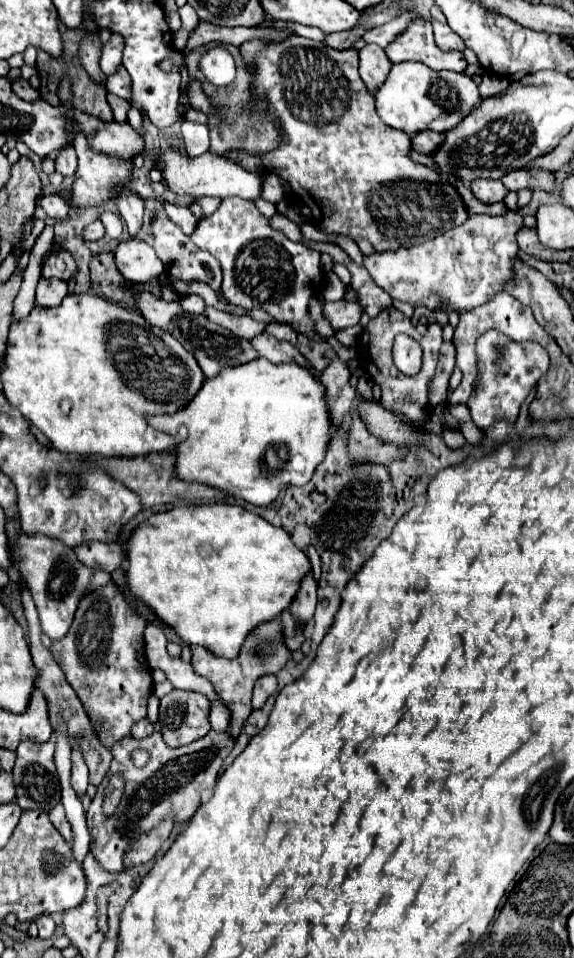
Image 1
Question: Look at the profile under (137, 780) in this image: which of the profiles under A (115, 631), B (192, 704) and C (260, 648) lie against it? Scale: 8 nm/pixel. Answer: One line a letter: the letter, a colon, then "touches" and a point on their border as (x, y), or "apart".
A: touches (118, 740)
B: touches (183, 745)
C: touches (229, 735)

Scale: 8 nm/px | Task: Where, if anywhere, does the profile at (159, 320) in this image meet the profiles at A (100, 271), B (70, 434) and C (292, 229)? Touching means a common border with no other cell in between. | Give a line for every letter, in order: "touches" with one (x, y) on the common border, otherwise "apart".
A: touches (134, 299)
B: touches (175, 338)
C: apart

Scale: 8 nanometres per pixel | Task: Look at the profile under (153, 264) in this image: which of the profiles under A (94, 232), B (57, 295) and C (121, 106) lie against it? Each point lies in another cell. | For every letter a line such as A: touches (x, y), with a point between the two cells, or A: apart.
A: apart
B: apart
C: apart

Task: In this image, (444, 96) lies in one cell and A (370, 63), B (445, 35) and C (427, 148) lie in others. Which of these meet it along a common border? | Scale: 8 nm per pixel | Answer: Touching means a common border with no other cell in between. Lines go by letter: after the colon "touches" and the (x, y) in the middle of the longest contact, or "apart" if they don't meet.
A: touches (384, 80)
B: apart
C: touches (431, 132)

